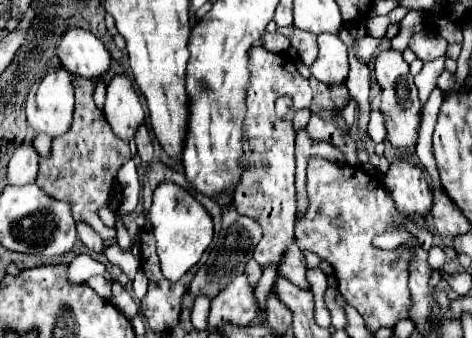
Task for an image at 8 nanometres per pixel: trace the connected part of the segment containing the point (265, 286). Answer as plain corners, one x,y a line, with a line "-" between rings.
270,265
263,267
263,274
256,286
254,293
258,299
261,310
265,310
266,299
268,293
271,291
271,285
275,282
277,277
277,266

